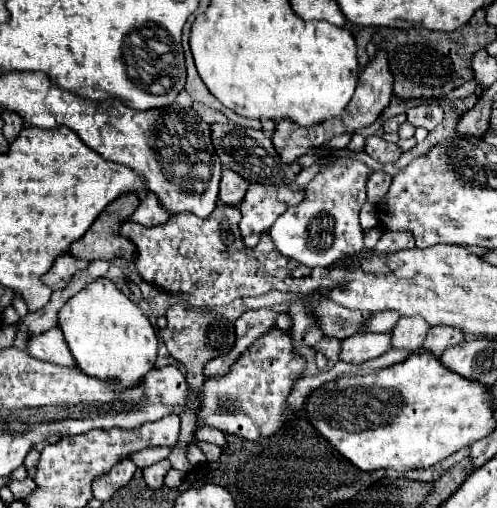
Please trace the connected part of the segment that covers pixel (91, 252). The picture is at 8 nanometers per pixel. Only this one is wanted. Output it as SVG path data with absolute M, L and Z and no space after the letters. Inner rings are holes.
M137 193L121 195L117 201L113 201L113 205L105 209L105 213L97 217L97 221L89 227L89 233L85 233L81 241L75 241L71 245L69 253L87 263L95 259L113 261L113 259L119 259L121 255L125 261L133 263L135 245L129 239L121 237L119 227L137 209L137 205L139 205ZM121 247L123 247L123 253L121 253Z

